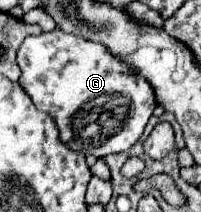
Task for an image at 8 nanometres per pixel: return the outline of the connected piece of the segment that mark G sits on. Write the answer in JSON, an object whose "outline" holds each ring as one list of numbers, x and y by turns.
{"outline":[[59,28,43,32,39,36,27,36,17,50,17,64,21,68,19,84,29,94,33,104,39,110,45,110,55,120,61,142,85,156,93,154,97,158,103,158,107,154,127,152,141,138,143,128,157,106,153,86,143,76,137,76,117,56,113,56,103,44,85,40,83,36,67,34]]}

